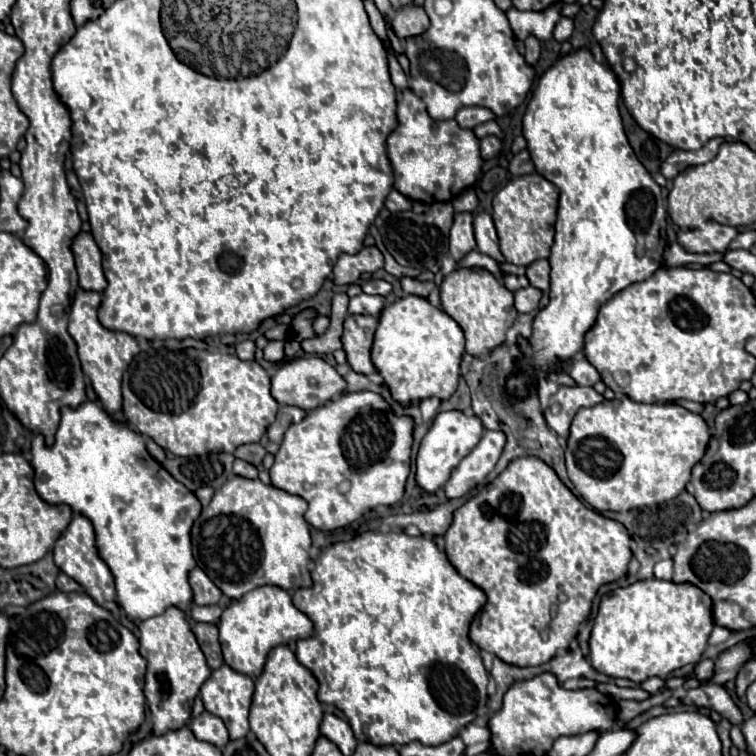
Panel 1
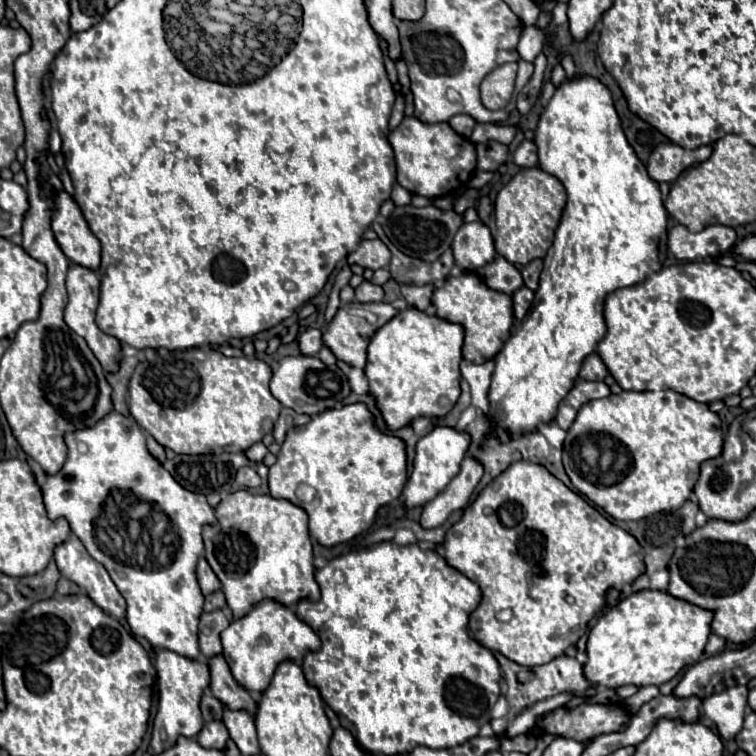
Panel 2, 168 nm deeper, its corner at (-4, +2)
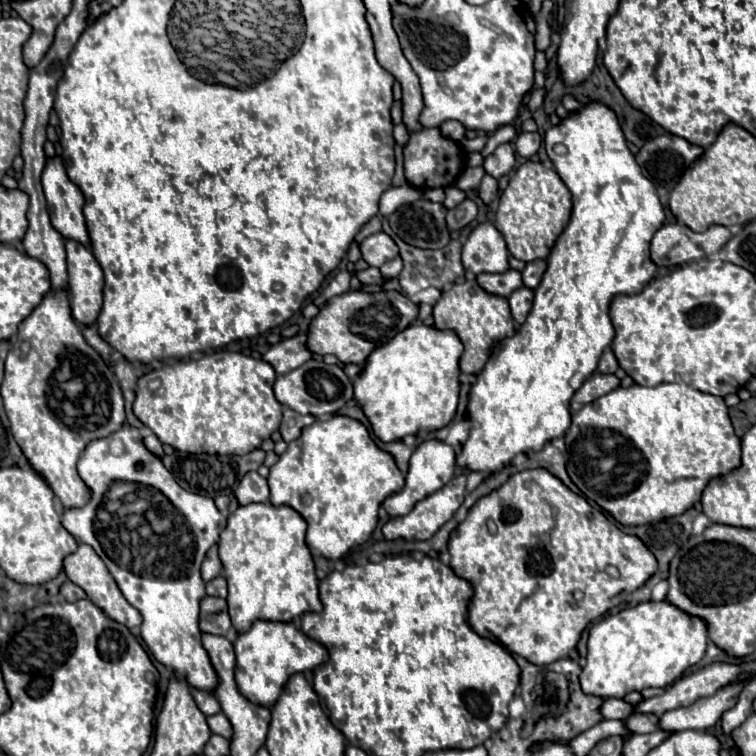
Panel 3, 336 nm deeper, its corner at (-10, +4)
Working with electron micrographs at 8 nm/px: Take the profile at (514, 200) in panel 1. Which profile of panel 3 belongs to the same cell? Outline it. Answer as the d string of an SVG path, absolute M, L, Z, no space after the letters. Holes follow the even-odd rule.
M524 162L510 178L508 188L500 196L496 210L496 228L502 232L508 250L522 262L546 258L570 220L572 196L566 184L552 168L544 168L540 162Z

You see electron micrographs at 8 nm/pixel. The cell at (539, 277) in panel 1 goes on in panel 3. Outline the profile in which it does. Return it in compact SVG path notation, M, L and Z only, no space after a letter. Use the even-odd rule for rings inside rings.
M532 260L526 264L526 268L522 270L522 280L524 280L524 286L526 288L536 288L542 280L546 272L546 260Z

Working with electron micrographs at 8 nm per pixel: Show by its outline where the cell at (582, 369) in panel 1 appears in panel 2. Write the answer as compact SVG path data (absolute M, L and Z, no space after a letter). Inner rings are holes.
M592 352L582 364L580 378L584 378L584 380L604 380L606 376L608 376L606 364L602 362L602 358L596 352Z

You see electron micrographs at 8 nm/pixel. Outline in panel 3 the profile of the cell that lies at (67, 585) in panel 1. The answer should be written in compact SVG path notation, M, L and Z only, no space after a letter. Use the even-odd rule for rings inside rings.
M66 580L66 582L60 586L60 594L62 594L68 602L76 602L76 600L86 598L86 592L84 592L80 586L72 584L70 580Z

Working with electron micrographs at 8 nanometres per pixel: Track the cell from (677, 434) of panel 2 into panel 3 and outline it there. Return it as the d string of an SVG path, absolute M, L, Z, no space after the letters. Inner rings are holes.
M684 382L658 384L654 388L640 384L616 388L576 412L564 440L568 450L566 468L572 482L588 500L594 500L624 526L640 526L680 516L700 500L700 494L710 478L740 466L740 440L734 434L724 400L694 390Z

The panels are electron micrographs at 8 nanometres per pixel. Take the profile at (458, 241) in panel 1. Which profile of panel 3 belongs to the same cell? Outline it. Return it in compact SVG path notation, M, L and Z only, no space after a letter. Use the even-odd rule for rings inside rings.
M482 222L470 232L462 246L462 264L474 274L508 270L508 248L492 222Z

